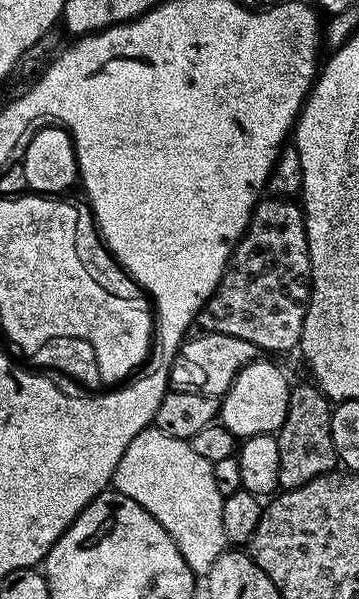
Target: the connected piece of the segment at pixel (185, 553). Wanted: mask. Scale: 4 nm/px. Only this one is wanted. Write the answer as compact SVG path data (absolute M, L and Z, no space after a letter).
M153 426L140 430L140 434L136 434L132 442L128 442L128 450L124 450L124 458L120 458L116 466L112 484L117 492L132 498L132 502L148 510L148 514L152 514L152 518L156 518L156 522L160 522L160 526L168 530L172 542L176 542L184 562L195 577L202 578L209 574L216 558L220 558L220 554L227 551L228 541L222 521L224 498L220 490L216 490L214 466L208 462L208 458L200 458L200 454L192 450L189 440L172 438L172 434L164 434Z

